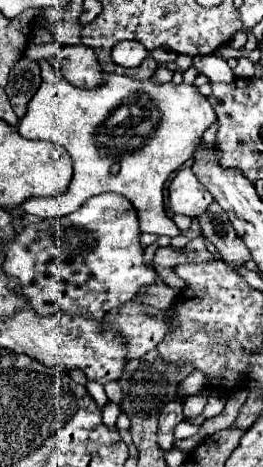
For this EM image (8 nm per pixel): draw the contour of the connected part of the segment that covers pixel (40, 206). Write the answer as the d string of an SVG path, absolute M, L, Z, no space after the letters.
M39 59L37 63L41 67L43 83L39 91L33 95L27 113L19 123L19 133L27 139L45 139L65 147L73 161L73 178L63 195L31 197L21 203L21 209L41 219L55 219L77 211L83 205L83 201L89 197L113 191L127 197L135 205L141 223L141 233L177 237L179 229L173 223L173 219L165 213L163 187L169 175L175 173L187 159L193 157L197 145L203 139L203 133L213 125L215 111L209 105L209 101L197 91L195 85L185 85L185 83L157 85L151 79L137 81L131 77L111 75L111 73L105 73L105 85L97 89L79 89L67 83L47 59Z

